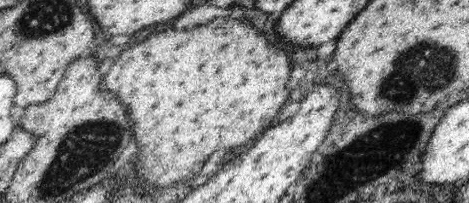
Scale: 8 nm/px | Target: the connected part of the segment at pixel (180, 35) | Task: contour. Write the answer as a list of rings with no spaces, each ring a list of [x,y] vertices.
[[[218,17],[190,29],[170,27],[149,33],[142,41],[117,51],[116,61],[103,76],[100,88],[114,91],[128,103],[136,135],[140,137],[139,174],[146,183],[170,185],[192,176],[194,165],[220,149],[236,148],[269,129],[295,88],[290,54],[270,41],[248,19]]]

